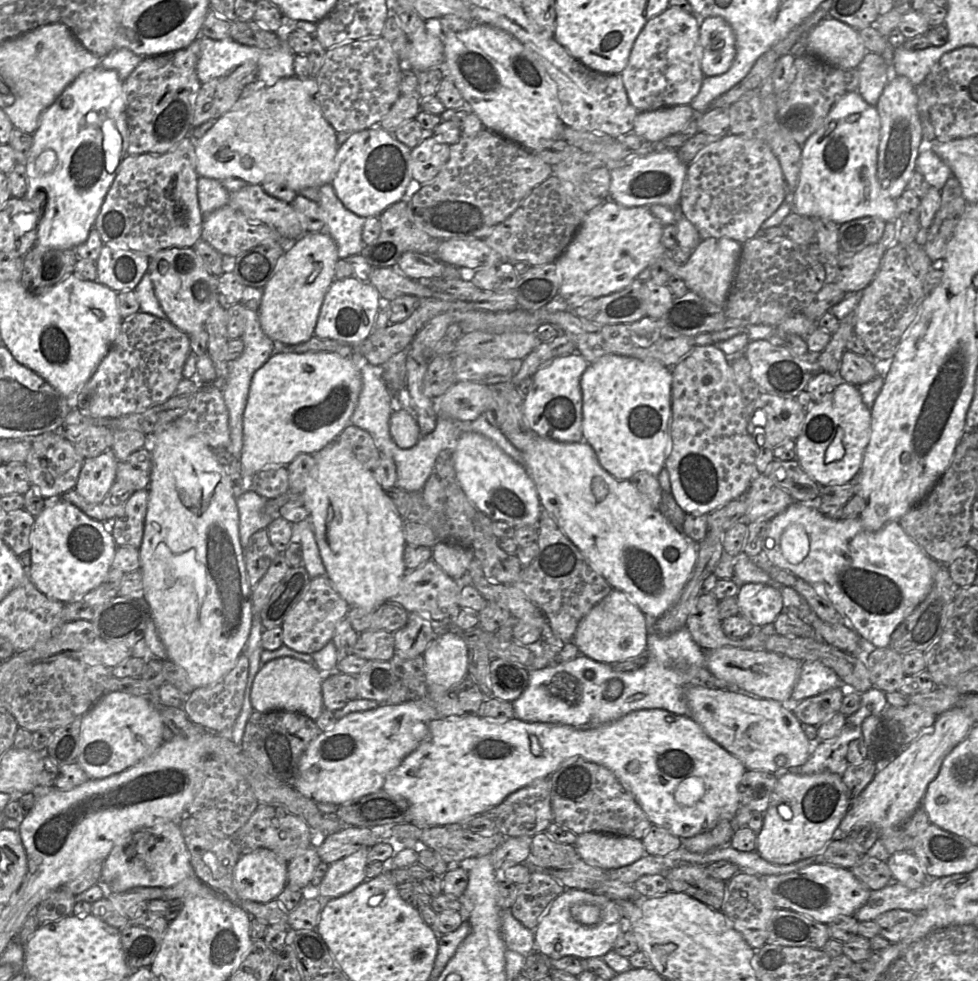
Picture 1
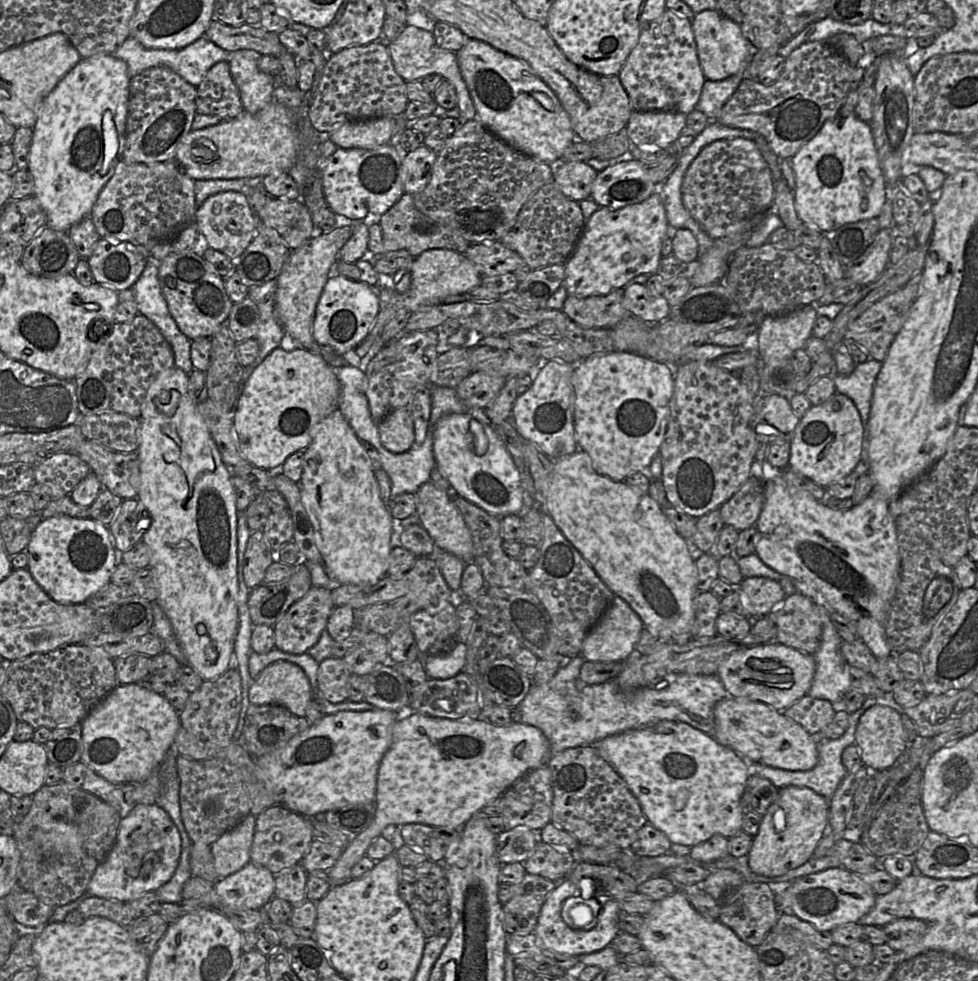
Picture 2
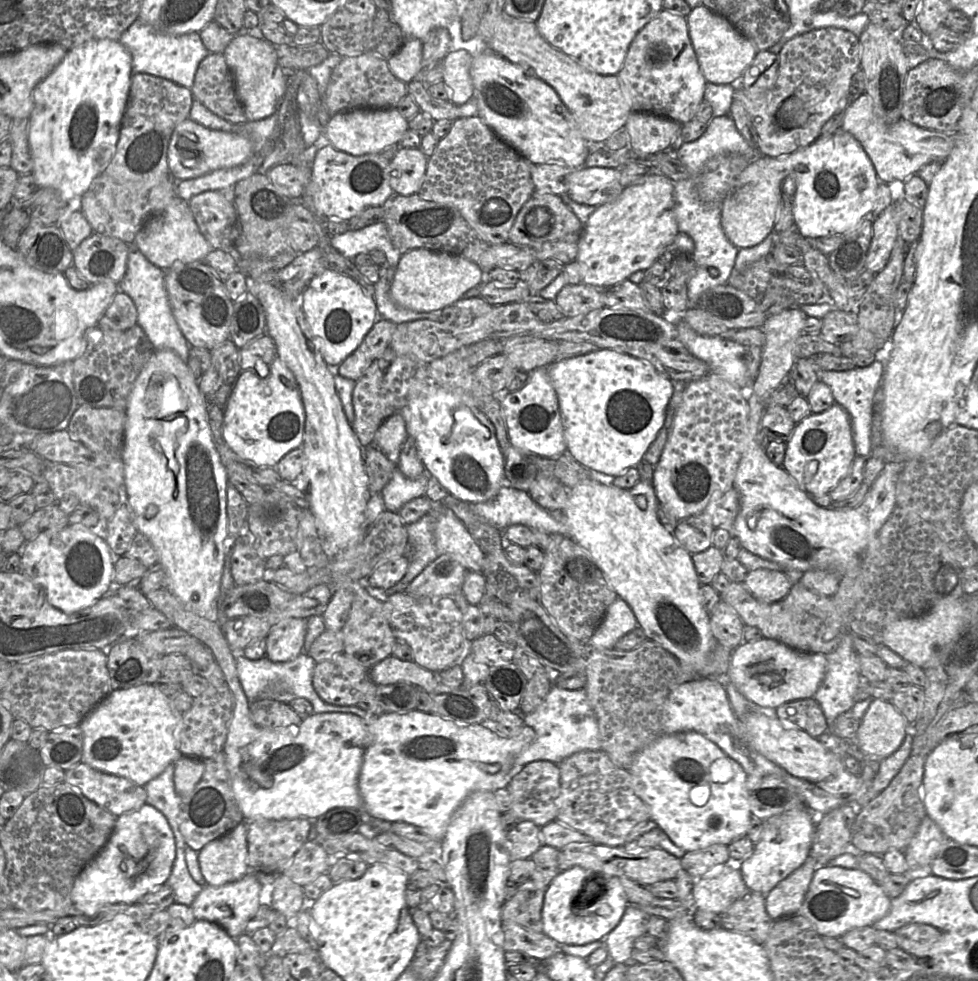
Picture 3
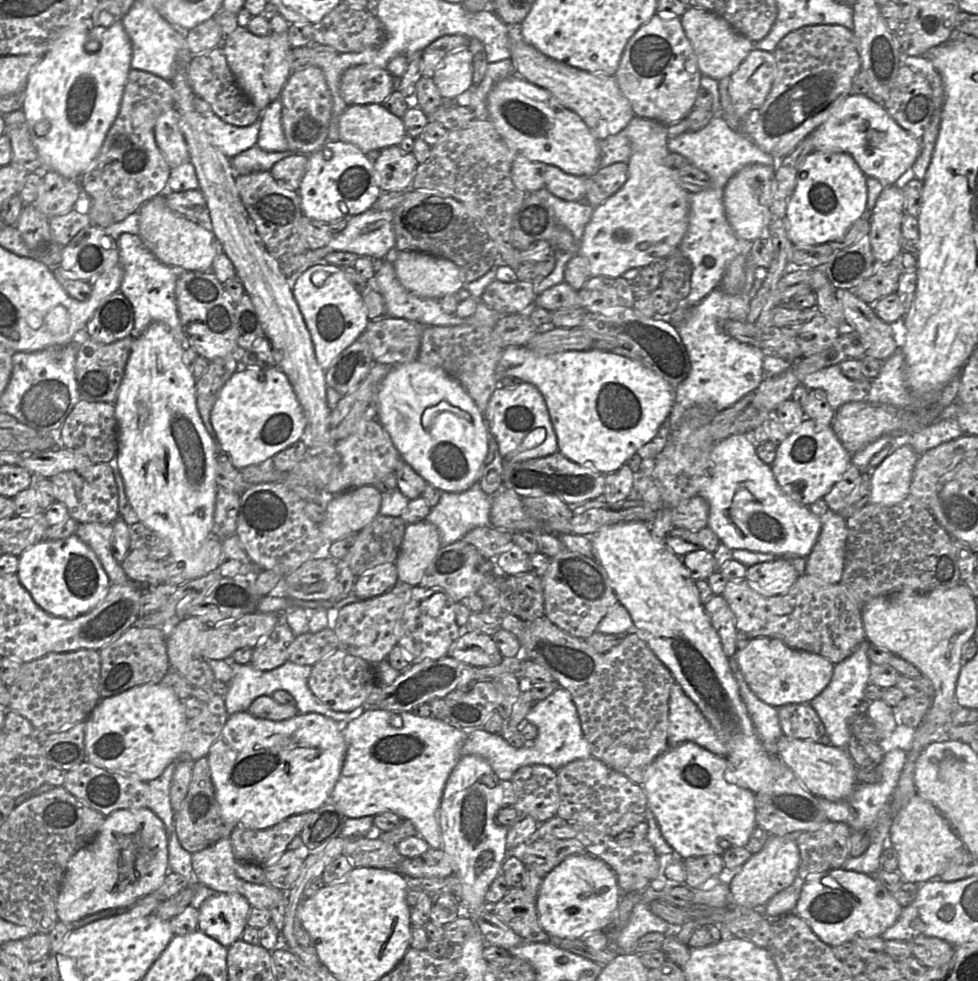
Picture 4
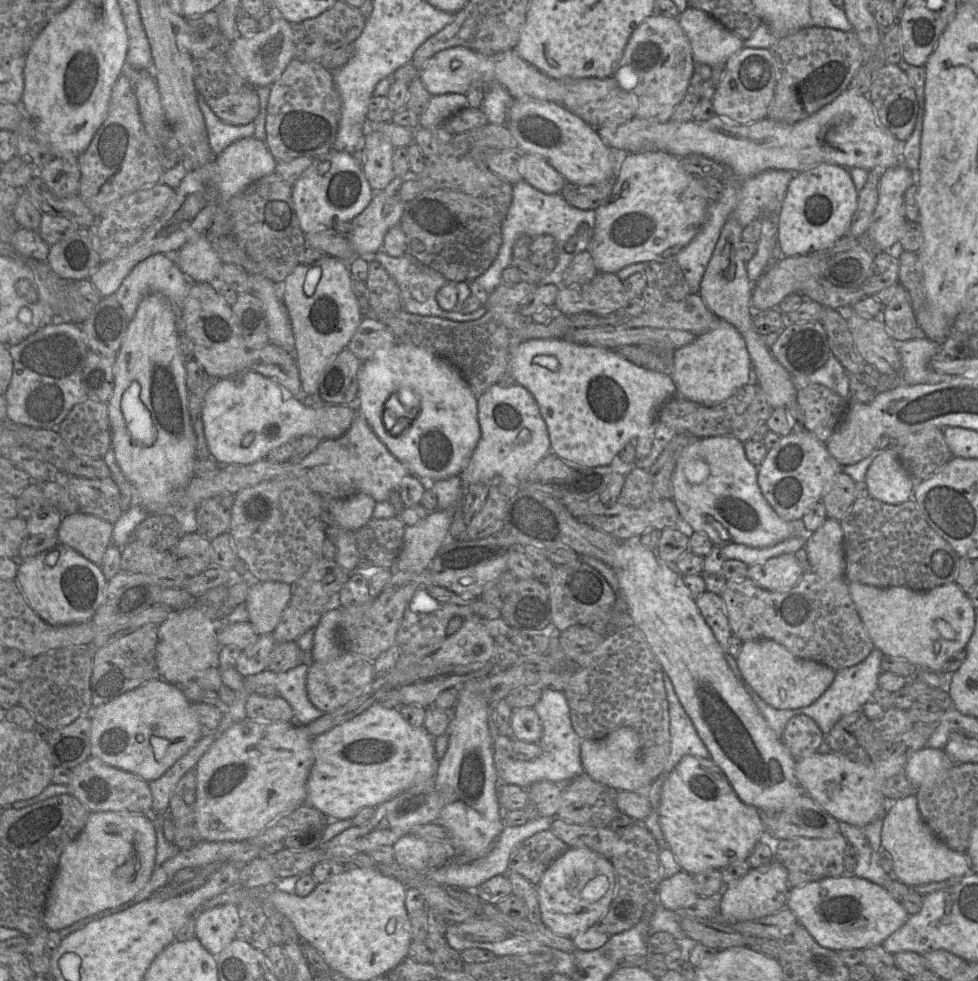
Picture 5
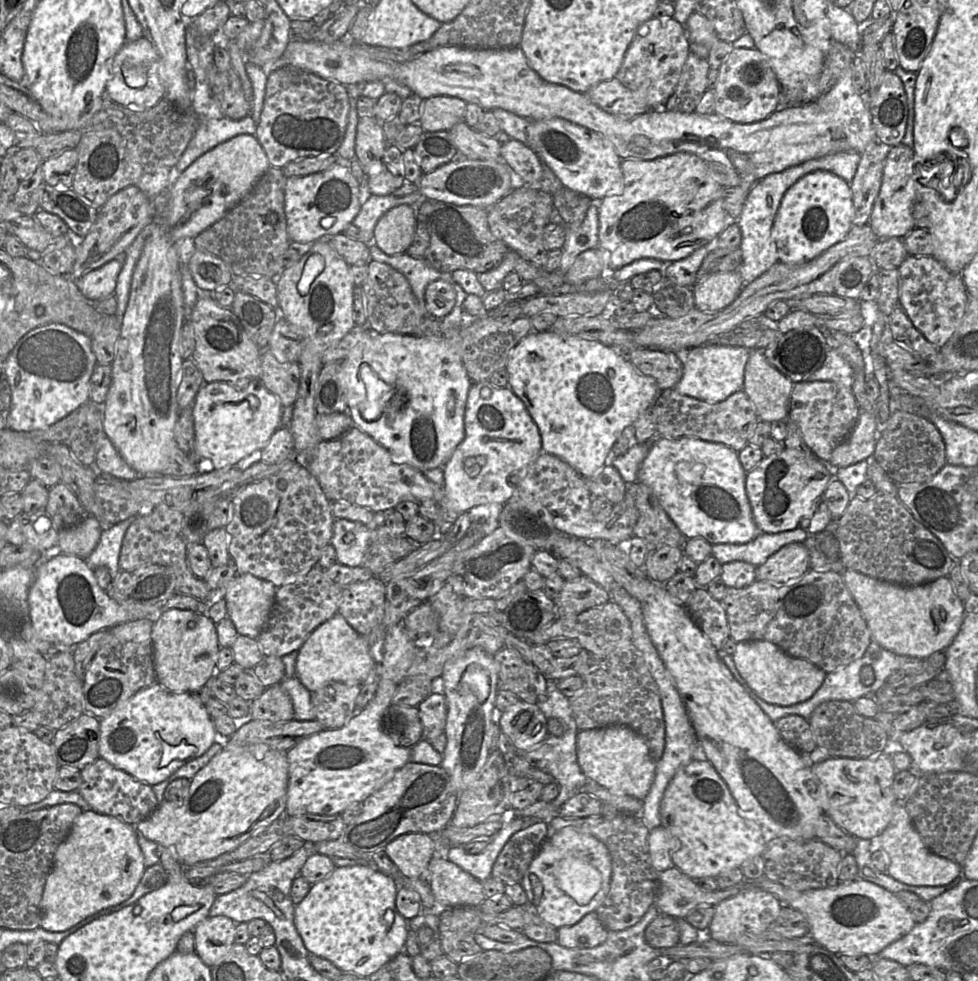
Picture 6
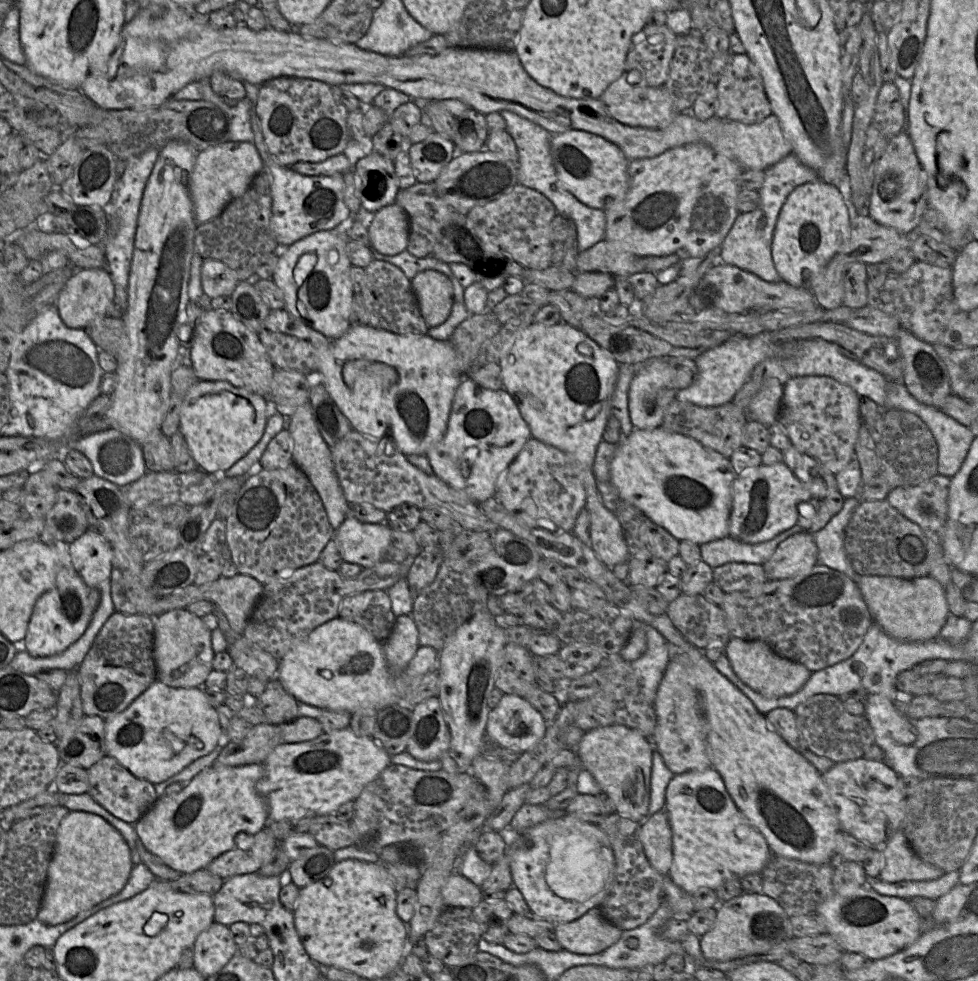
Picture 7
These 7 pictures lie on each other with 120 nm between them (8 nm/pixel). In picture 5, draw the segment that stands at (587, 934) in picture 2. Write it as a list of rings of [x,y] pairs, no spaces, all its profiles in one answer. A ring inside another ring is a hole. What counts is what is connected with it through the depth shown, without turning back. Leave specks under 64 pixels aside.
[[[572,848],[554,860],[536,885],[542,923],[553,933],[574,937],[599,924],[615,894],[615,873],[610,862],[588,848]]]

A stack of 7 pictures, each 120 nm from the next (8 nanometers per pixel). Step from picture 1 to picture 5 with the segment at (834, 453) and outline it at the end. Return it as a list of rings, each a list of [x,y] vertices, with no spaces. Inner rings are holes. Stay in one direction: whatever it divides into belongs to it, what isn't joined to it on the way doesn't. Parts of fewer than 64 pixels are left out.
[[[811,432],[790,433],[769,450],[758,467],[757,481],[772,509],[783,519],[794,521],[802,519],[816,502],[823,501],[843,468],[829,453],[826,443],[819,441]]]

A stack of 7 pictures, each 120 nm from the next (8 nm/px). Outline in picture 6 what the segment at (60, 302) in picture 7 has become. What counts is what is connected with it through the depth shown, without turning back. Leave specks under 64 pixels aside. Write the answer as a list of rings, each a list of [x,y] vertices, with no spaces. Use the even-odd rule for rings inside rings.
[[[123,256],[117,257],[103,266],[83,274],[77,281],[82,295],[97,301],[114,295],[117,278],[123,265]]]

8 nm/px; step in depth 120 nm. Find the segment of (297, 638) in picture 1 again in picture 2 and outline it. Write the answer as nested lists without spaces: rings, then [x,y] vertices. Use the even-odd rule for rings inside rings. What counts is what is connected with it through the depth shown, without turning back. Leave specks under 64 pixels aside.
[[[312,586],[308,593],[294,603],[283,617],[273,625],[275,648],[290,654],[303,654],[313,647],[327,628],[328,619],[335,608],[332,589]]]

